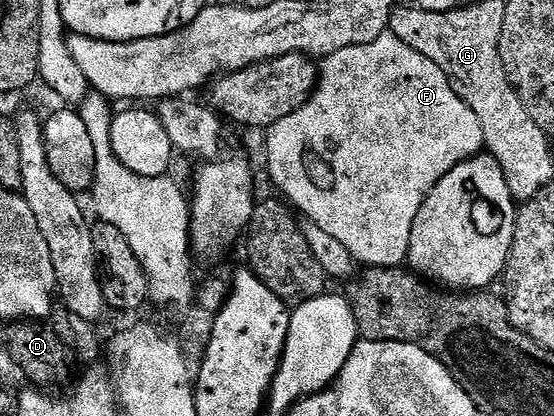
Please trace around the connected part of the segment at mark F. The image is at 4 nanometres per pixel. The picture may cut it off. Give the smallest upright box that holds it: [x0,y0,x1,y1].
[265,31,485,269]

